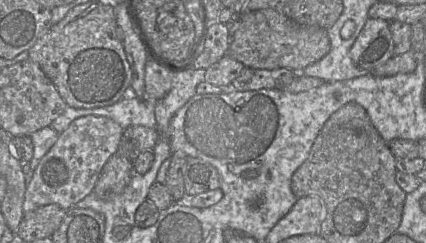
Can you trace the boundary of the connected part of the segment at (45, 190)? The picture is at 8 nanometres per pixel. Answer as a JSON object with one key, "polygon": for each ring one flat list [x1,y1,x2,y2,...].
{"polygon":[[87,115,75,119,33,171,26,185,24,214,50,204,67,211,91,194,104,165,118,150,123,134,124,129,108,117]]}

